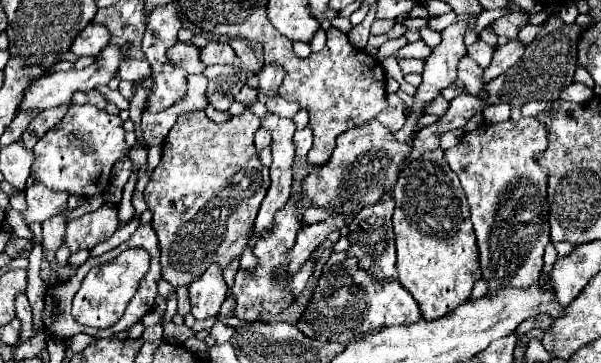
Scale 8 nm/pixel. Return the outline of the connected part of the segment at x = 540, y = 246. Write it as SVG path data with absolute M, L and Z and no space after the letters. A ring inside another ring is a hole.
M520 118L518 122L506 120L498 124L482 124L476 130L464 134L460 144L444 152L448 166L460 178L470 204L470 220L474 224L482 278L490 282L488 290L502 286L530 286L538 280L544 268L544 248L550 242L548 228L548 172L536 162L536 156L548 148L546 126L538 118Z

